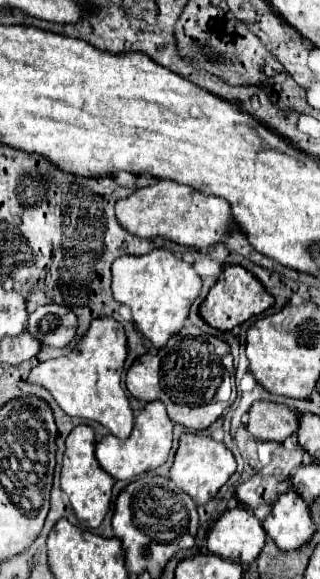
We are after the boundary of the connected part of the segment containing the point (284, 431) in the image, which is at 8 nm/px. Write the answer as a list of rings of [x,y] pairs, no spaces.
[[[257,401],[249,411],[249,433],[257,441],[285,441],[289,435],[297,433],[299,417],[295,411],[279,403]]]

